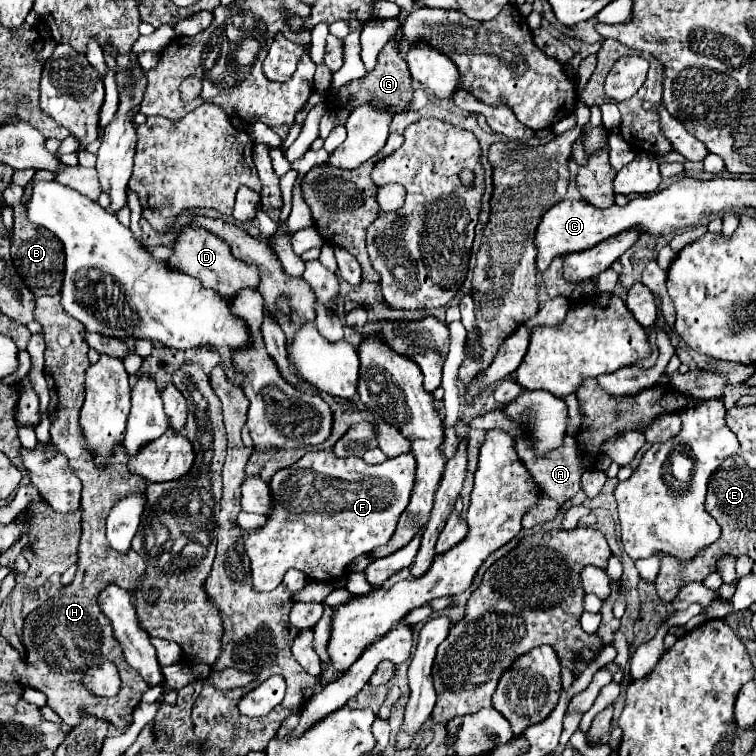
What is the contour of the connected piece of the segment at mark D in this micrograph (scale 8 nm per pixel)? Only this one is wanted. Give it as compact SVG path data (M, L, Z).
M185 226L181 230L181 234L177 236L177 240L173 244L173 254L167 260L167 264L169 264L169 268L177 268L179 272L199 278L205 288L213 288L215 292L219 292L223 296L235 296L243 288L257 288L257 282L259 282L259 274L257 274L255 266L235 260L231 256L229 246L221 238L217 238L211 232L197 228L197 226Z

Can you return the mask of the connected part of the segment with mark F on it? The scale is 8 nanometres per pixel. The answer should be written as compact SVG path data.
M331 450L307 452L297 464L281 468L267 482L271 490L271 512L265 516L265 526L257 530L243 532L245 554L251 560L251 578L255 590L275 590L289 568L301 570L311 582L335 582L339 580L349 564L361 556L369 554L373 548L387 544L401 512L409 502L409 494L415 480L415 458L411 454L401 454L389 458L383 464L365 464L363 458L337 458Z

